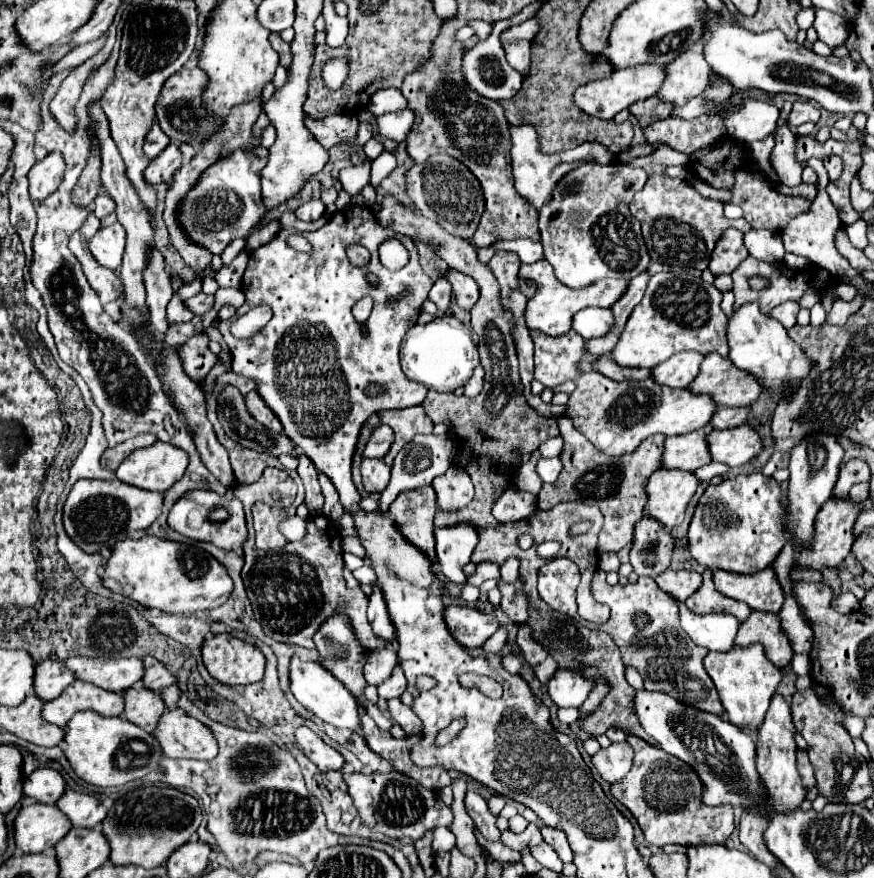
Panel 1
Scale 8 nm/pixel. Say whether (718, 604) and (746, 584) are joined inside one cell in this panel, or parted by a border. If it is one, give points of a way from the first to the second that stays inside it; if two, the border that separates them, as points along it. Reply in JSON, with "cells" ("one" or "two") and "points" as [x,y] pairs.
{"cells":"two","points":[[713,572],[711,580],[714,582],[714,587],[723,596],[748,605],[751,611]]}

